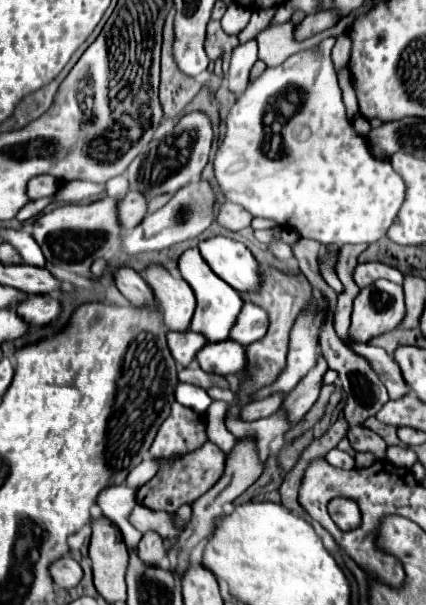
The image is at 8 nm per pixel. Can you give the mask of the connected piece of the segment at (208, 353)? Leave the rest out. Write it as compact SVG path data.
M222 340L214 344L206 344L198 352L198 362L204 372L228 376L228 374L242 374L248 370L246 362L246 346L234 340Z

